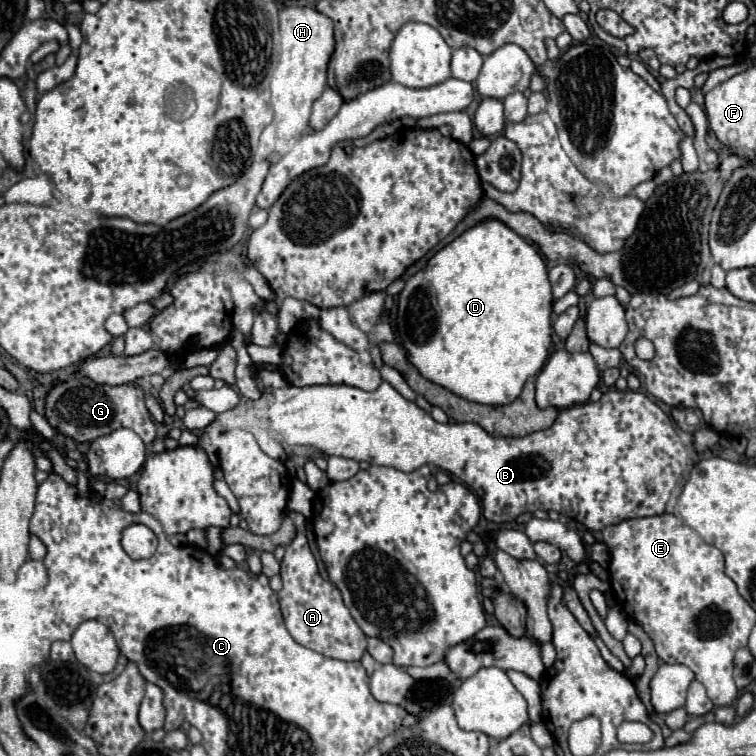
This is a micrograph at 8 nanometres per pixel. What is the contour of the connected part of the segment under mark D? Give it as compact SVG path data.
M484 219L484 221L476 223L474 227L466 229L450 245L440 249L422 271L418 271L416 275L412 275L406 281L406 285L400 293L400 299L398 299L398 319L396 319L398 321L398 339L402 343L402 347L406 347L406 351L410 353L410 361L422 373L422 377L442 385L444 389L450 389L452 393L456 393L458 397L468 399L468 401L476 401L476 403L484 403L484 405L508 405L520 395L524 383L542 371L542 367L550 355L552 301L554 301L554 297L552 297L552 289L550 289L550 281L548 281L548 269L546 269L538 249L532 243L528 243L526 239L522 239L520 235L516 235L502 221Z

